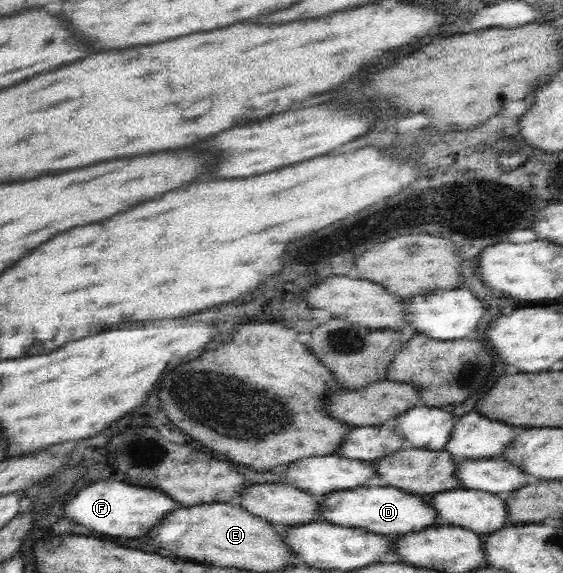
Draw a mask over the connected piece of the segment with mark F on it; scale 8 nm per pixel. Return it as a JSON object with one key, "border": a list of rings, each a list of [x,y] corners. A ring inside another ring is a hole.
{"border":[[[95,479],[81,487],[77,494],[65,501],[63,515],[77,525],[83,525],[87,529],[115,535],[115,537],[138,538],[151,527],[163,514],[179,507],[170,497],[163,496],[159,492],[137,489],[119,481],[105,481]]]}

